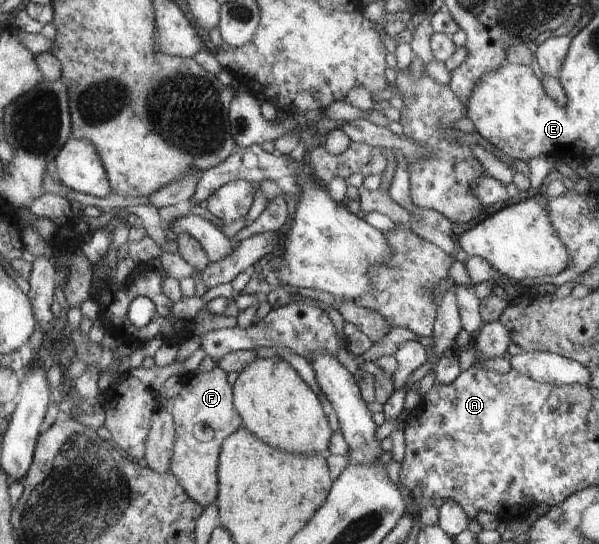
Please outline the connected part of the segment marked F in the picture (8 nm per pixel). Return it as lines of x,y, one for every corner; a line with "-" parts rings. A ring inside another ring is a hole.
216,366
209,372
186,375
182,380
182,390
172,399
170,408
176,424
170,473
176,475
188,495
205,508
216,504
220,490
217,466
224,441
243,426
243,416
236,410
233,386
228,382
227,374

